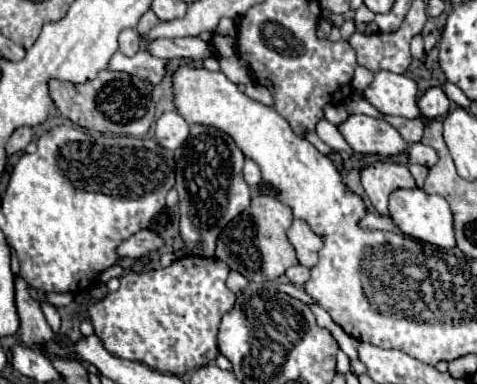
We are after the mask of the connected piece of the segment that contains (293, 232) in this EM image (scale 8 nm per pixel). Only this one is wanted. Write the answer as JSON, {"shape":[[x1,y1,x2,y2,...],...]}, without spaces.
{"shape":[[294,220,292,226,288,228,286,232,290,244,294,246,296,250,296,256,298,256,298,262,306,268,312,268,316,262,318,262,318,250,322,246,322,240,320,236,316,236,306,222,300,222,300,220]]}

